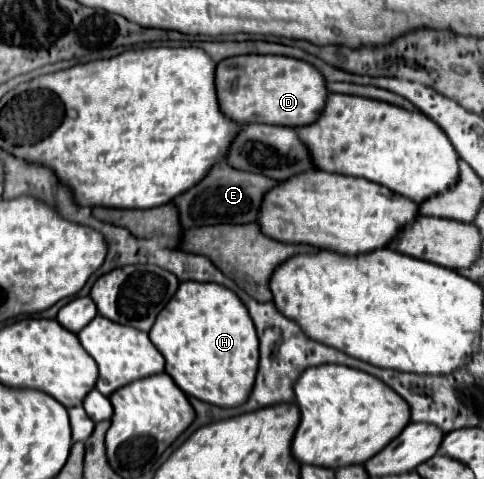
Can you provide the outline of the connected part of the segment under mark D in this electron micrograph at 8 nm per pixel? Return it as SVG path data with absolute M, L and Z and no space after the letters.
M233 56L217 64L217 96L221 110L235 122L307 126L319 120L327 104L327 80L305 60L289 56Z

